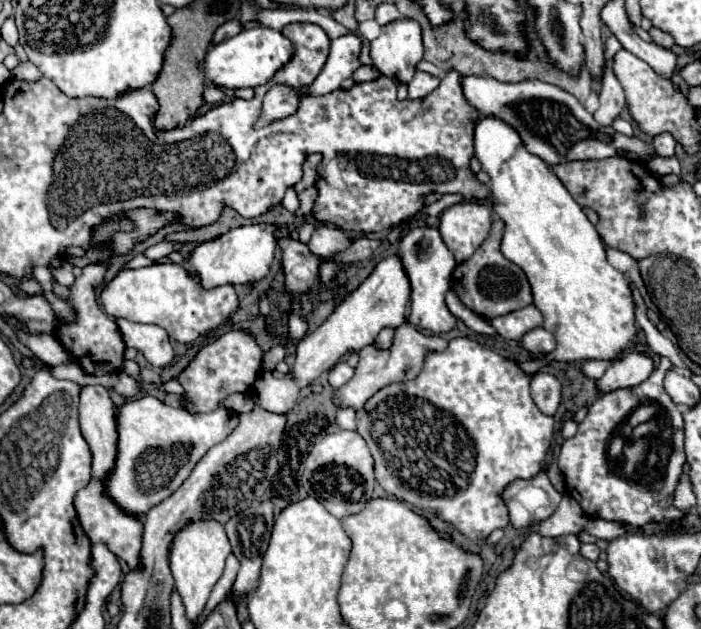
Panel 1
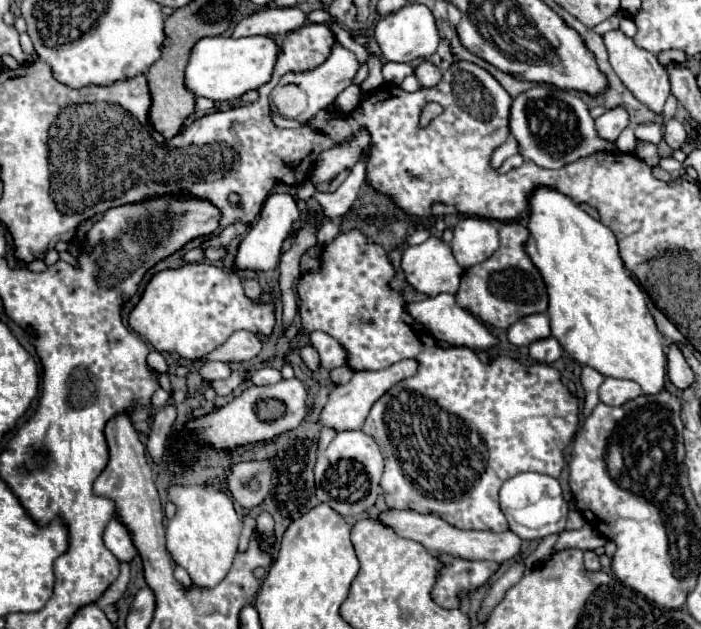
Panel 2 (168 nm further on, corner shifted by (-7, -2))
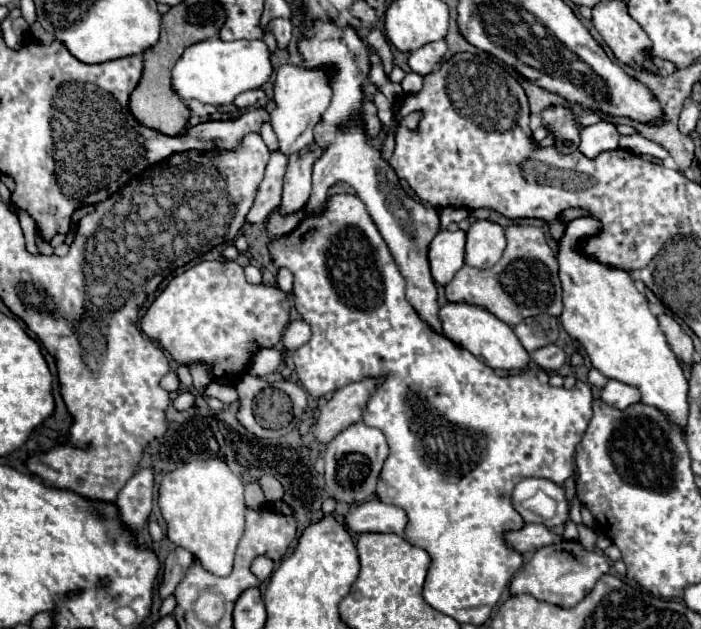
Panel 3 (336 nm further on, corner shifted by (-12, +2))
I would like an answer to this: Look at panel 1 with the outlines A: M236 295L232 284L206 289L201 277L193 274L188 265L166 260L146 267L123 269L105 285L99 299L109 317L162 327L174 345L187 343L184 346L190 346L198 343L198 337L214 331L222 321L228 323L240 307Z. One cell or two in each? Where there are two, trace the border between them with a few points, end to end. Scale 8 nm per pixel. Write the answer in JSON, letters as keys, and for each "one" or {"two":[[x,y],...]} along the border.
{"A":"one"}

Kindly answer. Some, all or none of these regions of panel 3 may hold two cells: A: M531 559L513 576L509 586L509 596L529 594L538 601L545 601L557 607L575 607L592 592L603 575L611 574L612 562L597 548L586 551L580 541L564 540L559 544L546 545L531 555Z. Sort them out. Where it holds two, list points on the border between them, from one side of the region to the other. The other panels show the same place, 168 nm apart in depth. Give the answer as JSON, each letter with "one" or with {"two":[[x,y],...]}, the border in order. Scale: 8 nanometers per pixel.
{"A":"one"}

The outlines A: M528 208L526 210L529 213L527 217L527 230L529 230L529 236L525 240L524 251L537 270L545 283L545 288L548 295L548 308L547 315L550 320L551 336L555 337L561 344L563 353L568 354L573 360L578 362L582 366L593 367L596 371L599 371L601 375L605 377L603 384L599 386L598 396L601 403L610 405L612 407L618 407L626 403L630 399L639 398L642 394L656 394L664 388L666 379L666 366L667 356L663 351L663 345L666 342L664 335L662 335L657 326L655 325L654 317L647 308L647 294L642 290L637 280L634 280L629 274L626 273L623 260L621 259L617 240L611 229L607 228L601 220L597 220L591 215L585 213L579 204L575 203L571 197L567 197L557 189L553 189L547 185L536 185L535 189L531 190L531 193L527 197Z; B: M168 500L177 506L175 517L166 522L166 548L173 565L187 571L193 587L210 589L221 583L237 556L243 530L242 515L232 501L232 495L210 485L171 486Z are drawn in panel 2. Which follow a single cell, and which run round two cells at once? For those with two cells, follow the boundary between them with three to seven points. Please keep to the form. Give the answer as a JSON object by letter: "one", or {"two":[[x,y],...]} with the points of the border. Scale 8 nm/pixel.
{"A":{"two":[[605,377],[614,376],[634,380],[642,393]]},"B":"one"}

